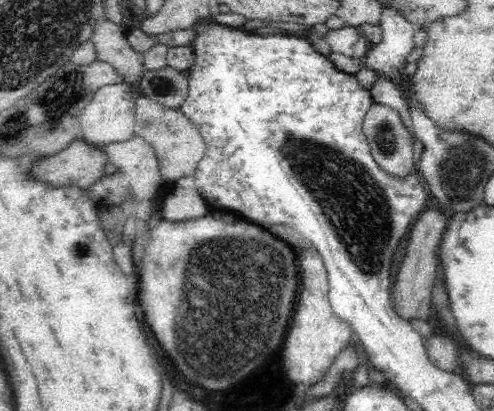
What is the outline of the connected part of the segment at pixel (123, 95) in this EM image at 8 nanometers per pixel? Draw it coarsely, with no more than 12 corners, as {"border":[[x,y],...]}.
{"border":[[104,85],[78,117],[80,137],[103,149],[136,134],[132,93]]}

